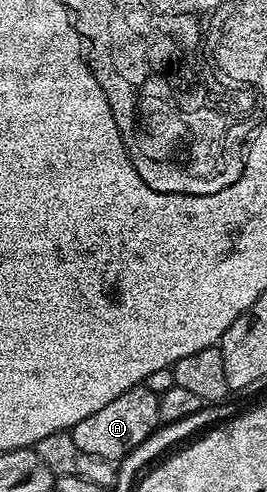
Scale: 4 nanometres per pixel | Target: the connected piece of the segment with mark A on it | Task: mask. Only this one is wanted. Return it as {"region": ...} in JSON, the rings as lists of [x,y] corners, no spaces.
{"region":[[[141,384],[125,391],[125,395],[117,395],[113,403],[108,403],[106,407],[101,407],[101,411],[89,415],[89,419],[81,419],[81,423],[77,423],[69,432],[73,443],[77,443],[81,451],[119,463],[127,453],[149,439],[160,425],[159,394],[149,391],[146,384]]]}

